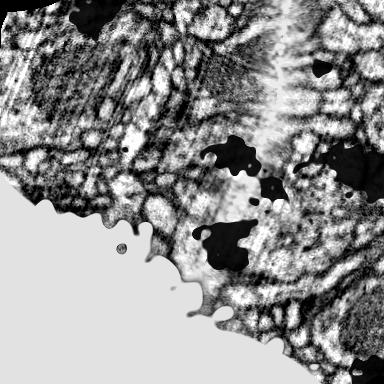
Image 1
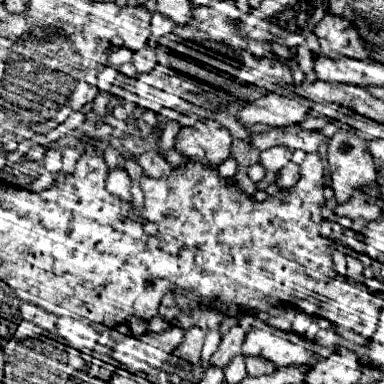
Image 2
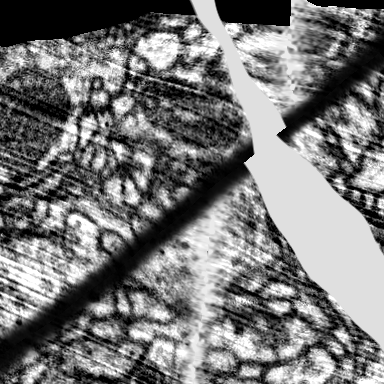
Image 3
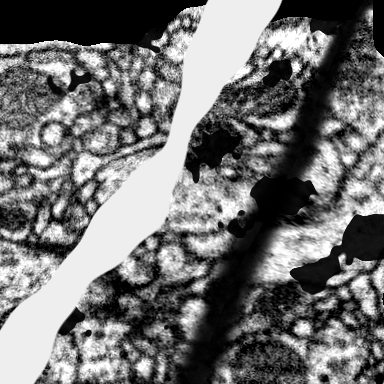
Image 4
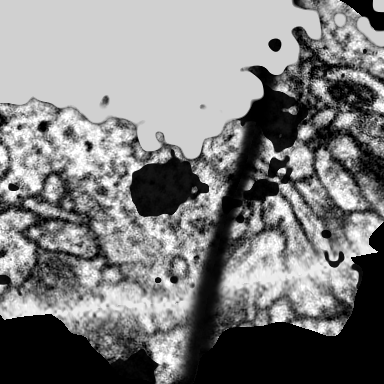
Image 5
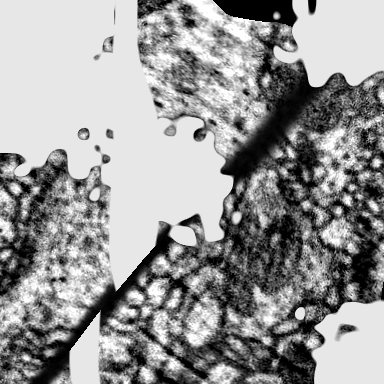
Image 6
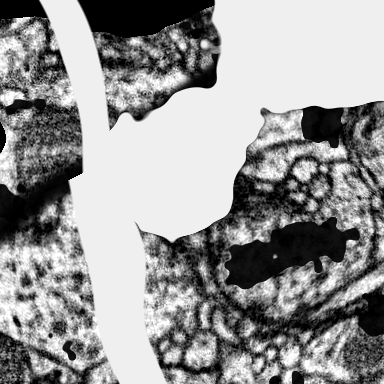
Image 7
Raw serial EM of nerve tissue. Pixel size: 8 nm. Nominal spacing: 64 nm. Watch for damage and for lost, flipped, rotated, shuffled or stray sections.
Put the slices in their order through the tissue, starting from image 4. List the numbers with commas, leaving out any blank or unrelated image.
4, 1, 7, 3, 2, 6, 5

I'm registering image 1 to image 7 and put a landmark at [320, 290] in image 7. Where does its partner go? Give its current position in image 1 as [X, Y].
[319, 259]

